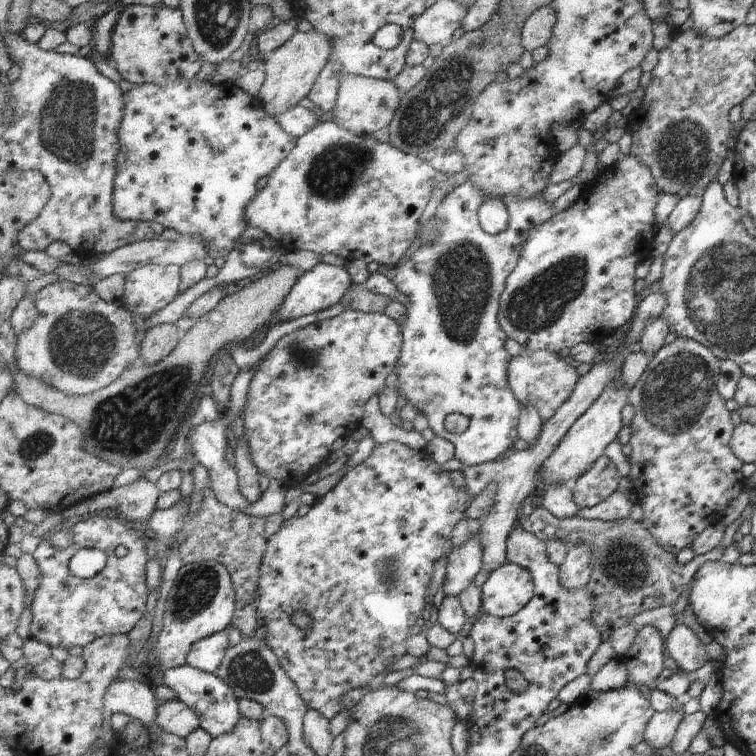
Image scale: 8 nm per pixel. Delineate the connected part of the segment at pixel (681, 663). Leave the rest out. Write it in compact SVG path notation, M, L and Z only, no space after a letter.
M685 624L677 625L667 638L666 650L681 670L692 675L707 662L707 652Z

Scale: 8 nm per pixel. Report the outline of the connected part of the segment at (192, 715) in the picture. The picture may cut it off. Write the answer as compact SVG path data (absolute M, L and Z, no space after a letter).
M180 699L161 702L155 723L161 726L161 730L183 739L201 728L201 720L199 720L197 712L194 712Z

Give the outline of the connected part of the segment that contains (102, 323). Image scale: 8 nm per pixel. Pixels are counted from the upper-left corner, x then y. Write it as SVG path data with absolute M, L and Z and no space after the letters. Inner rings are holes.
M62 280L42 287L29 297L35 302L39 315L28 330L18 335L16 362L23 373L48 383L64 394L82 396L110 386L139 362L142 346L137 344L137 328L133 316L121 301L108 302L99 296L94 286Z

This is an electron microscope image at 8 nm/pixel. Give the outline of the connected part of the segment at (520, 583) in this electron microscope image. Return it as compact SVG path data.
M508 563L493 571L481 587L483 610L505 618L518 614L534 598L534 578L519 564Z

